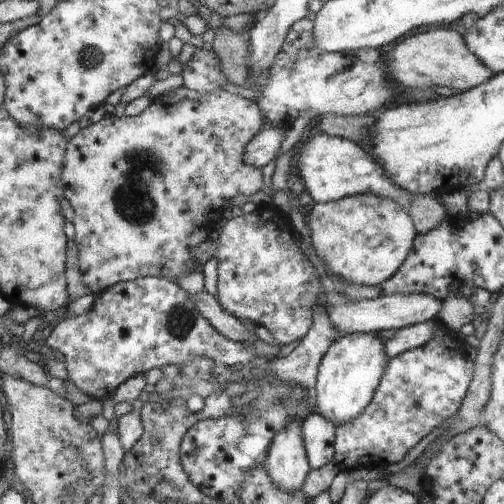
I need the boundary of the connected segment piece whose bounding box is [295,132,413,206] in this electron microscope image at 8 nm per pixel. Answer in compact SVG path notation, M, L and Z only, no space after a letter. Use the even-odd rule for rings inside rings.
M316 132L316 134L296 149L298 172L304 182L305 191L316 203L327 203L356 194L376 194L384 198L392 198L407 206L412 202L412 194L398 188L384 172L382 164L370 156L355 141Z

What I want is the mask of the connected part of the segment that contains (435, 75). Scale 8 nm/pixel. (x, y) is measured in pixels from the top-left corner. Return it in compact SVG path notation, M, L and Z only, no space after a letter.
M444 27L432 28L404 38L384 56L384 60L390 79L396 80L403 89L427 90L435 86L448 86L464 92L487 83L495 75L478 56L473 56L463 36L456 30Z

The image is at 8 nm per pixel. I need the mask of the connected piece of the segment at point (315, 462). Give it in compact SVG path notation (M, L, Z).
M312 413L303 420L302 429L311 470L322 468L322 465L330 463L335 453L334 424L319 413Z

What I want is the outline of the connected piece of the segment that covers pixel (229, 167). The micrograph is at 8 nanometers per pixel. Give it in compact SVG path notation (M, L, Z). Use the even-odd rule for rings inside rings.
M184 85L169 93L164 93L153 99L150 106L138 114L138 116L116 117L113 114L106 114L95 124L81 128L79 132L68 141L67 154L64 155L64 168L62 171L62 193L68 199L74 209L74 241L79 252L79 268L81 278L85 286L93 295L114 287L122 281L133 281L139 277L162 277L176 280L189 275L192 272L200 272L200 266L194 266L194 262L184 264L192 260L192 250L197 248L209 238L208 224L220 218L220 210L228 198L238 194L244 196L253 195L263 187L261 170L243 162L243 152L247 145L260 132L262 125L262 113L255 101L230 93L224 89L216 92L198 93L187 89Z

